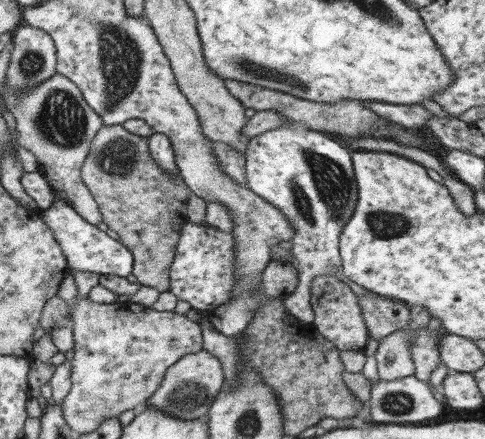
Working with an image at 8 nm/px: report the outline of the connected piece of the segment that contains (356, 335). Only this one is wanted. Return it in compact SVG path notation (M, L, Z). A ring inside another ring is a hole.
M314 276L310 284L310 307L314 318L312 328L330 341L334 348L342 351L363 351L367 344L367 327L365 326L356 296L350 291L348 285L338 281L334 276Z

